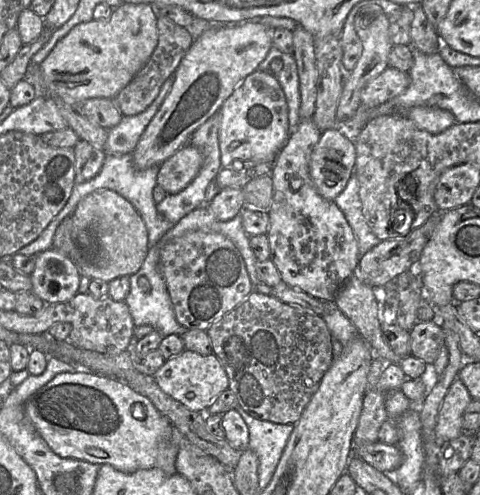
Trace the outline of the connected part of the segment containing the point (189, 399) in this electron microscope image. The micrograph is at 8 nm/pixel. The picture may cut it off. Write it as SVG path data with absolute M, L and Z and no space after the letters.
M186 349L166 360L153 377L164 393L188 409L204 413L211 402L229 386L227 374L216 355L211 353L203 356Z

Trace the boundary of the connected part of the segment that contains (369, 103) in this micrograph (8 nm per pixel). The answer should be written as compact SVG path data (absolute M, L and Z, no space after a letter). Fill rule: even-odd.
M387 67L379 76L370 81L361 94L361 106L375 108L402 94L410 83L408 72Z

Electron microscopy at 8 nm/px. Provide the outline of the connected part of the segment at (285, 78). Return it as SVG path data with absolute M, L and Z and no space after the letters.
M284 54L282 59L279 59L283 63L283 68L277 71L281 76L274 77L280 84L286 98L288 106L288 122L289 122L289 134L295 132L299 122L299 109L300 109L300 91L299 91L299 77L297 71L297 64L293 54Z

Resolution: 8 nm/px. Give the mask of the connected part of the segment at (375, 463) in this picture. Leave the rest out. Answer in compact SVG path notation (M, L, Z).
M378 441L354 447L353 456L360 458L382 473L394 471L402 463L402 453L397 444L389 445Z

